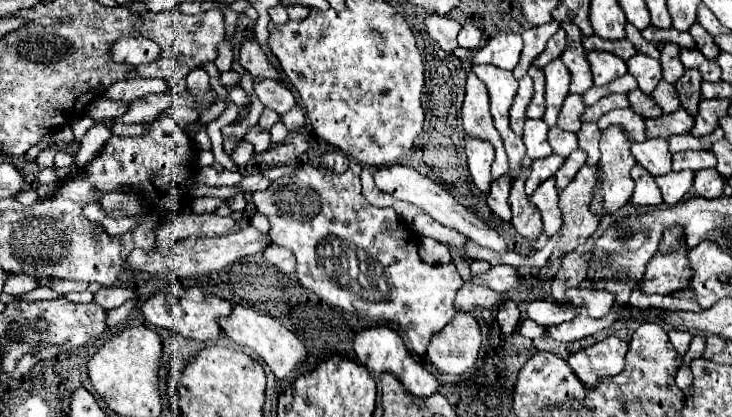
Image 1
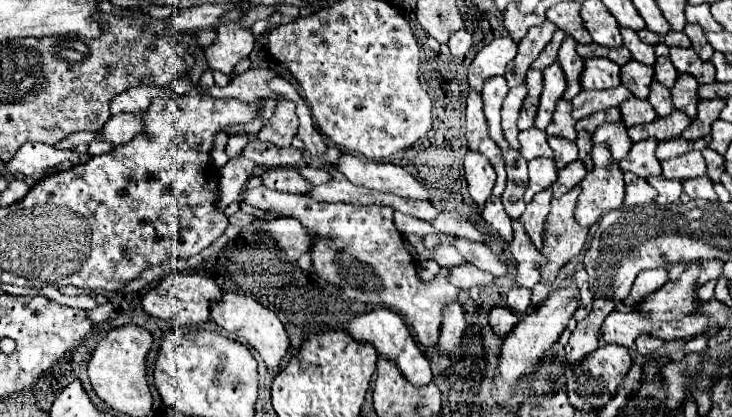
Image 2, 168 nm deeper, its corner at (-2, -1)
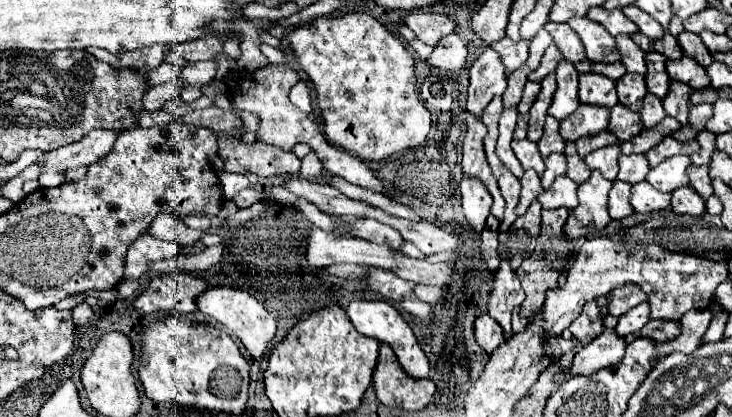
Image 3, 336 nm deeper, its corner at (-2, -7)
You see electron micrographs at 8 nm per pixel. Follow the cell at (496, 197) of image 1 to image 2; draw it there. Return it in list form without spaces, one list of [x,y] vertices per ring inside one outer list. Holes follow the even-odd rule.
[[[491,195],[483,207],[483,219],[487,223],[493,225],[493,229],[505,239],[505,241],[511,241],[513,239],[513,229],[511,229],[511,217],[507,217],[505,209],[503,209],[503,203],[501,203],[501,197],[495,197]]]

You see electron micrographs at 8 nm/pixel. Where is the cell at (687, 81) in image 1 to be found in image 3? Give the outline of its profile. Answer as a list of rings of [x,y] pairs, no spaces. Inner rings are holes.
[[[671,81],[669,93],[663,99],[665,113],[673,119],[677,119],[681,125],[687,125],[687,115],[689,115],[689,95],[691,87],[687,83]]]

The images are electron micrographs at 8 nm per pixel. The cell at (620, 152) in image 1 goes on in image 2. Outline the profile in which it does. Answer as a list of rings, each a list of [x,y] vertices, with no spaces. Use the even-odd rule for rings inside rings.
[[[593,145],[593,163],[595,167],[581,181],[583,191],[575,209],[575,219],[585,227],[595,225],[605,213],[619,209],[625,193],[623,171],[617,161],[611,161],[607,145]]]

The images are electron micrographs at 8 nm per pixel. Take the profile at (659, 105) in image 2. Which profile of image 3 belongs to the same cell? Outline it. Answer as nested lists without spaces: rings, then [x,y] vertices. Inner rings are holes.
[[[645,95],[643,99],[643,107],[639,111],[639,117],[641,117],[641,123],[649,129],[649,127],[655,127],[655,123],[659,123],[663,117],[665,117],[665,111],[663,111],[663,103],[659,97],[655,95]]]

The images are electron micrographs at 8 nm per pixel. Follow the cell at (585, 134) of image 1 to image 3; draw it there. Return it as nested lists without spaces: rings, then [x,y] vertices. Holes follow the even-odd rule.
[[[565,143],[565,157],[567,157],[567,177],[573,179],[577,185],[585,183],[591,175],[591,169],[585,165],[583,159],[579,159],[575,143]]]

